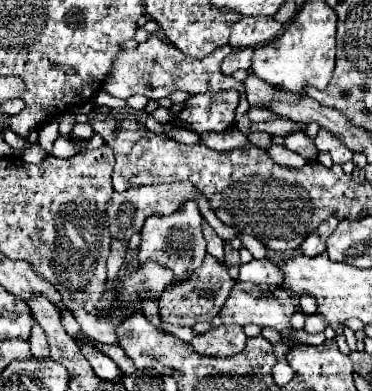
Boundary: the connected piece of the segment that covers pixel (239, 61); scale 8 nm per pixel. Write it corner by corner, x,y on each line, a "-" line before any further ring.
252,48
232,50
222,62
222,72
232,74
236,70
250,70
250,64
252,64

